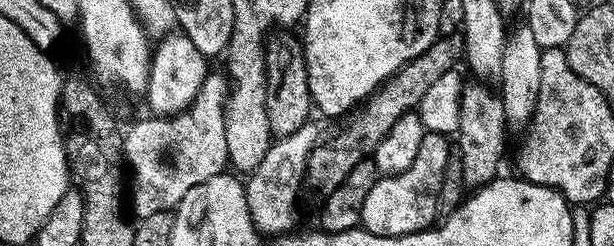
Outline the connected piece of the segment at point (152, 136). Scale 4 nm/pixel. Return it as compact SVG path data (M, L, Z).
M209 73L204 81L202 87L198 91L198 95L191 101L188 108L184 111L179 111L176 114L171 115L158 115L154 114L151 119L141 119L129 132L125 135L125 143L123 142L123 159L129 167L133 170L133 211L137 214L138 220L150 217L153 213L159 213L160 211L172 212L183 201L183 197L187 197L187 193L190 189L195 189L195 185L199 185L203 181L207 181L211 177L222 174L226 170L229 163L229 154L227 153L227 125L225 124L225 102L229 99L229 80L224 74L215 75L215 73Z

